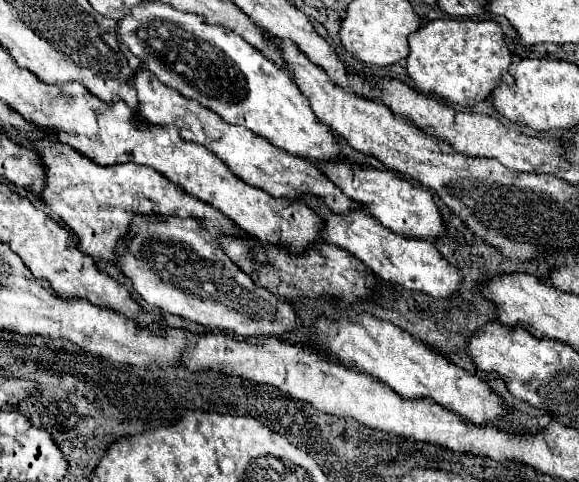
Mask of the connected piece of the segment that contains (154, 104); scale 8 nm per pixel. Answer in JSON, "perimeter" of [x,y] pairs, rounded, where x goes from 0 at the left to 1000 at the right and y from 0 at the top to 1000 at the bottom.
{"perimeter":[[[237,147],[226,164],[240,193],[240,239],[247,239],[261,259],[302,259],[313,272],[313,284],[344,297],[358,305],[368,322],[375,322],[413,371],[423,380],[447,388],[472,405],[475,413],[492,409],[492,413],[520,413],[523,405],[541,405],[551,409],[575,442],[599,446],[606,438],[627,434],[623,421],[603,413],[572,371],[565,371],[561,359],[551,355],[547,342],[530,338],[530,330],[503,322],[475,301],[468,301],[461,288],[440,280],[437,272],[416,263],[416,259],[399,259],[385,251],[371,230],[351,222],[347,214],[337,214],[330,205],[316,205],[309,189],[275,172],[261,147]]]}

